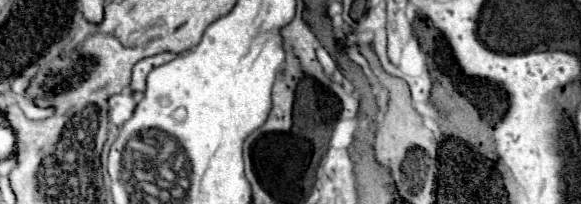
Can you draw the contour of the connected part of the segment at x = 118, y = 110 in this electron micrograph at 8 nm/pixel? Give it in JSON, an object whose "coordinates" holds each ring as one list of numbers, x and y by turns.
{"coordinates":[[122,92,116,96,110,96,108,100,108,118,110,122,116,122,116,126,122,126,134,112,136,100,130,92]]}

